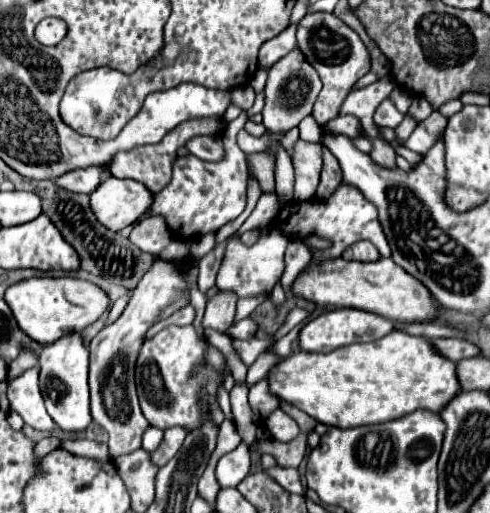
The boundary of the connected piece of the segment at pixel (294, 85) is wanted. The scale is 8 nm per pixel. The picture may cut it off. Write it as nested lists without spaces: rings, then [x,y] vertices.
[[[294,47],[288,55],[278,59],[270,71],[268,71],[268,81],[264,87],[264,127],[268,131],[290,131],[296,127],[306,115],[312,113],[312,105],[322,89],[322,81],[316,73],[316,69],[306,63],[306,57]]]

